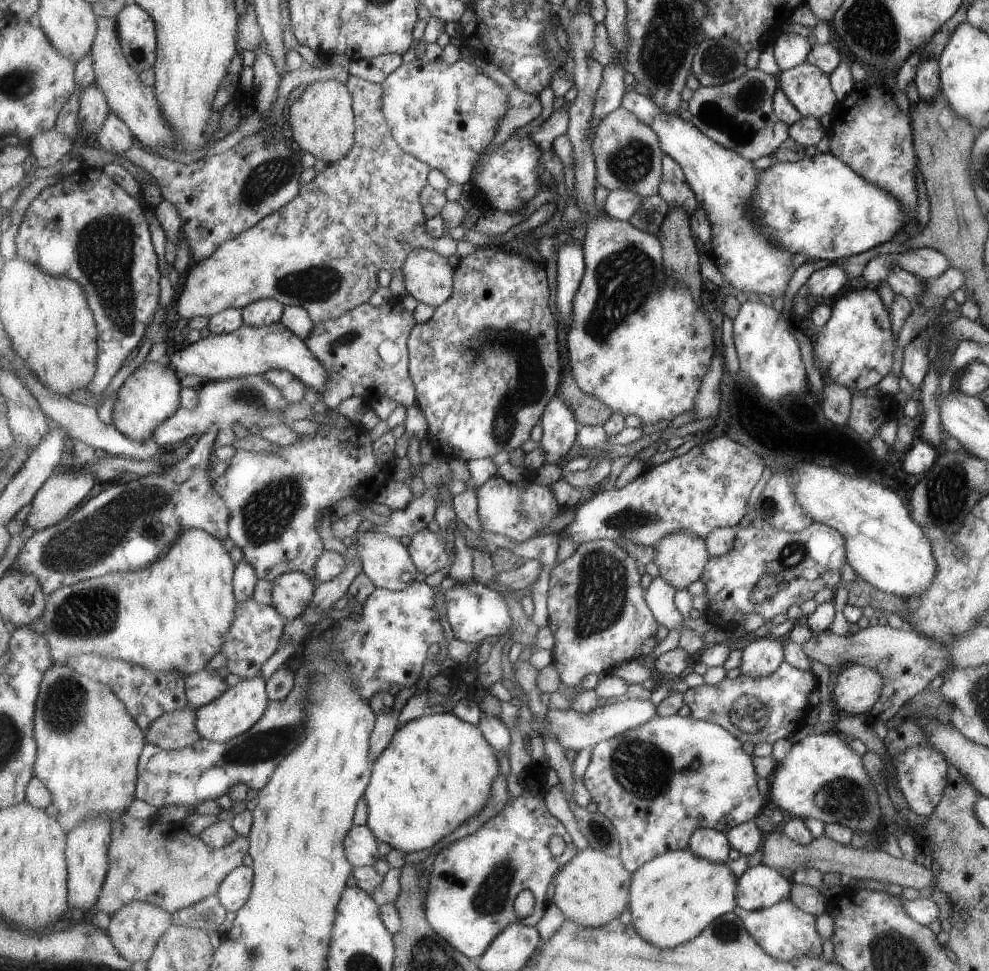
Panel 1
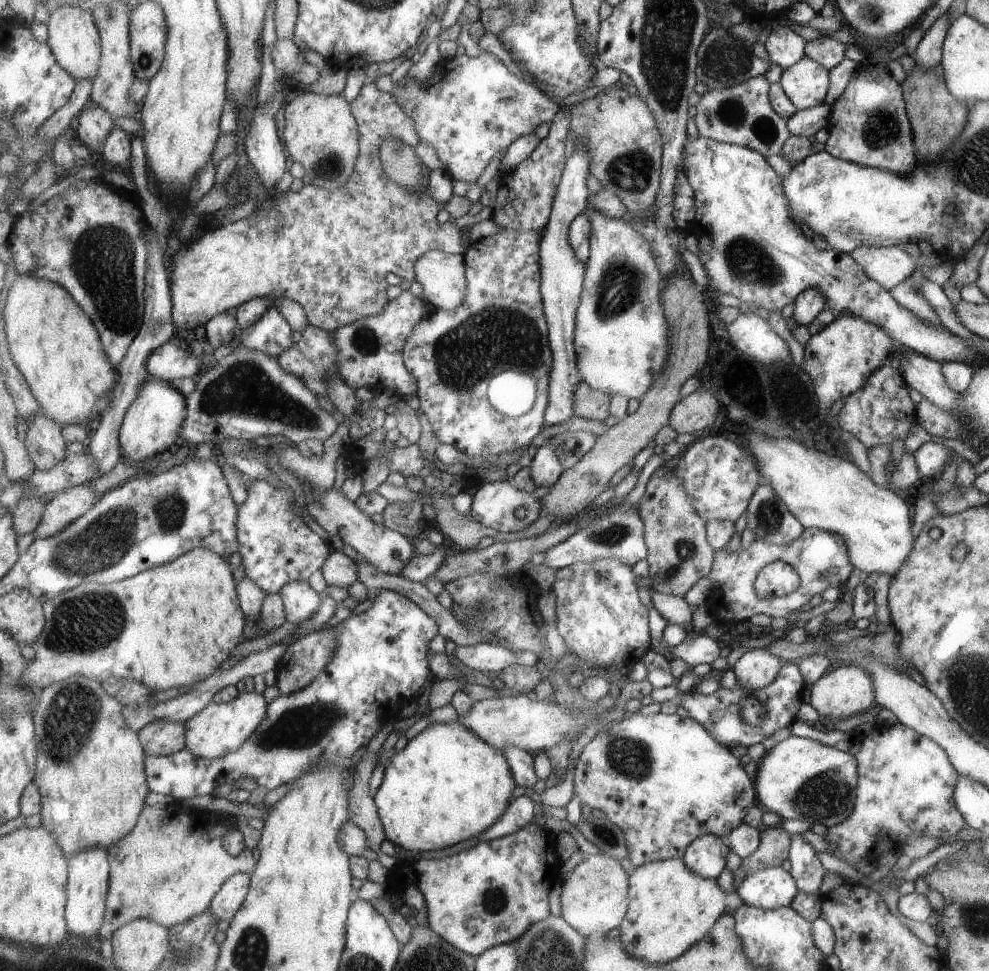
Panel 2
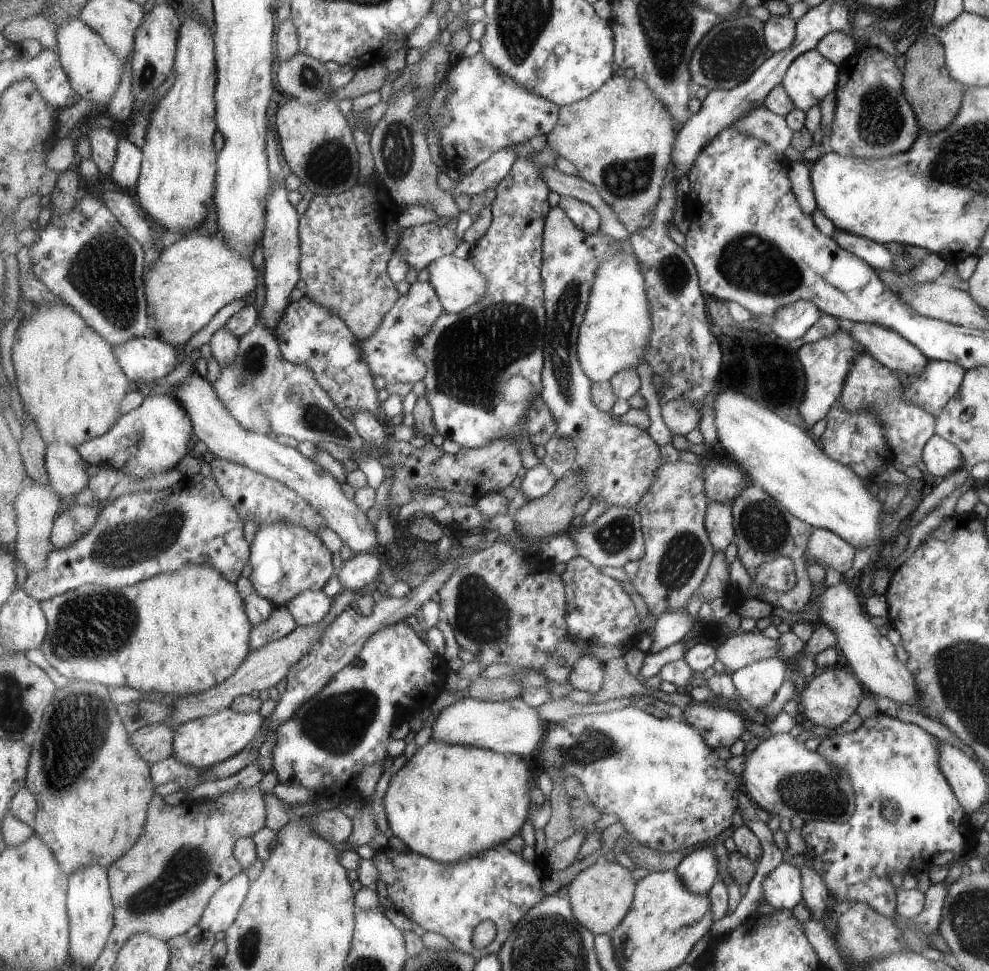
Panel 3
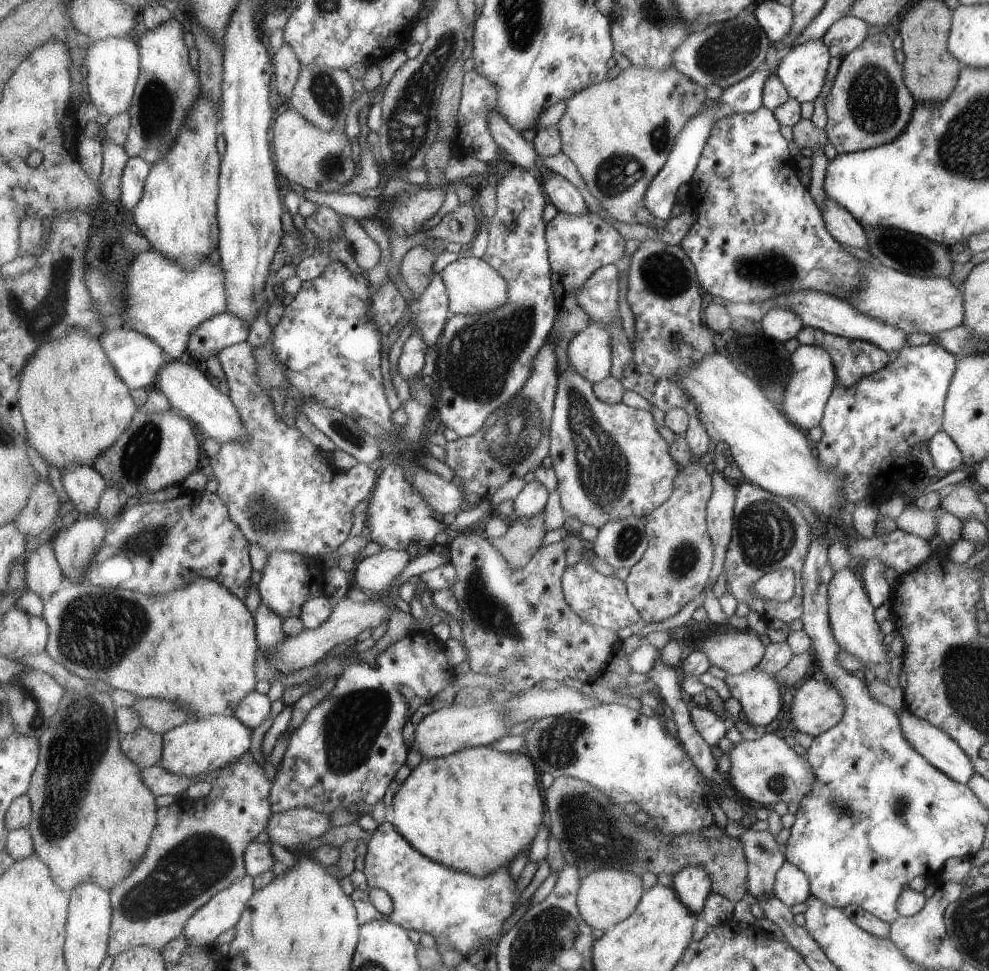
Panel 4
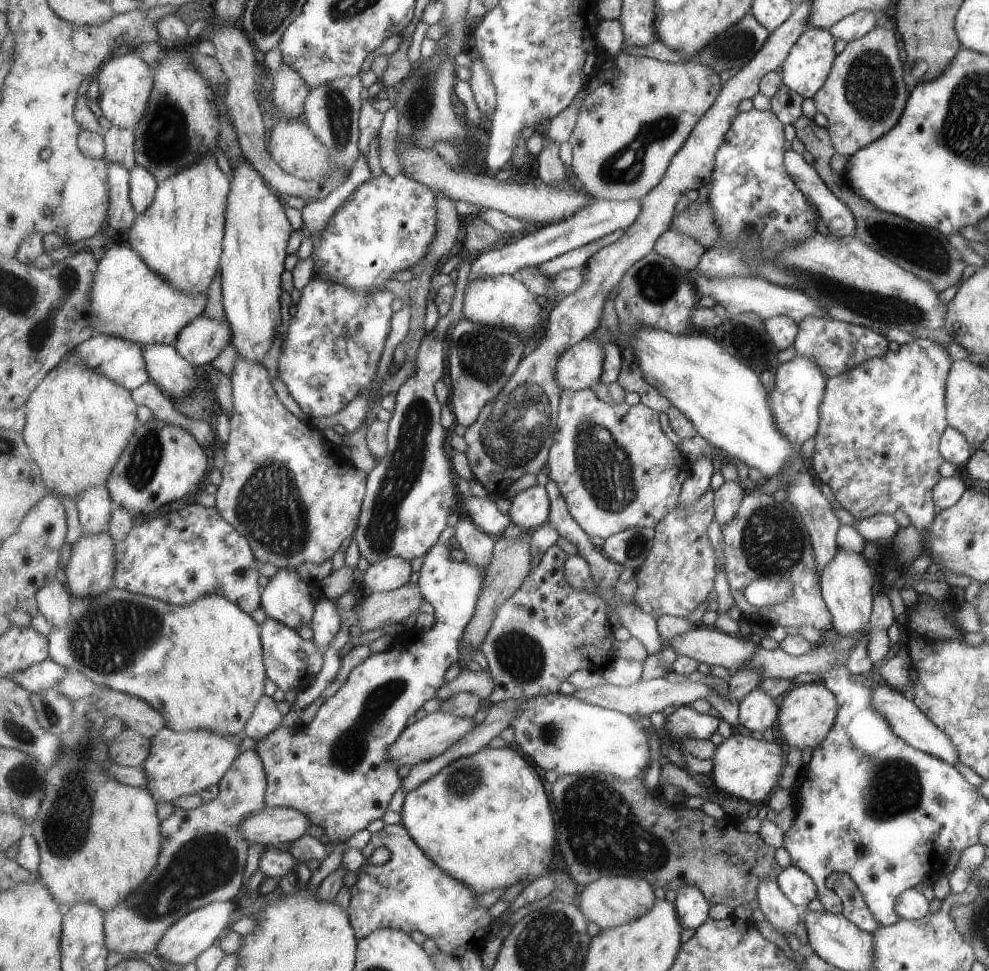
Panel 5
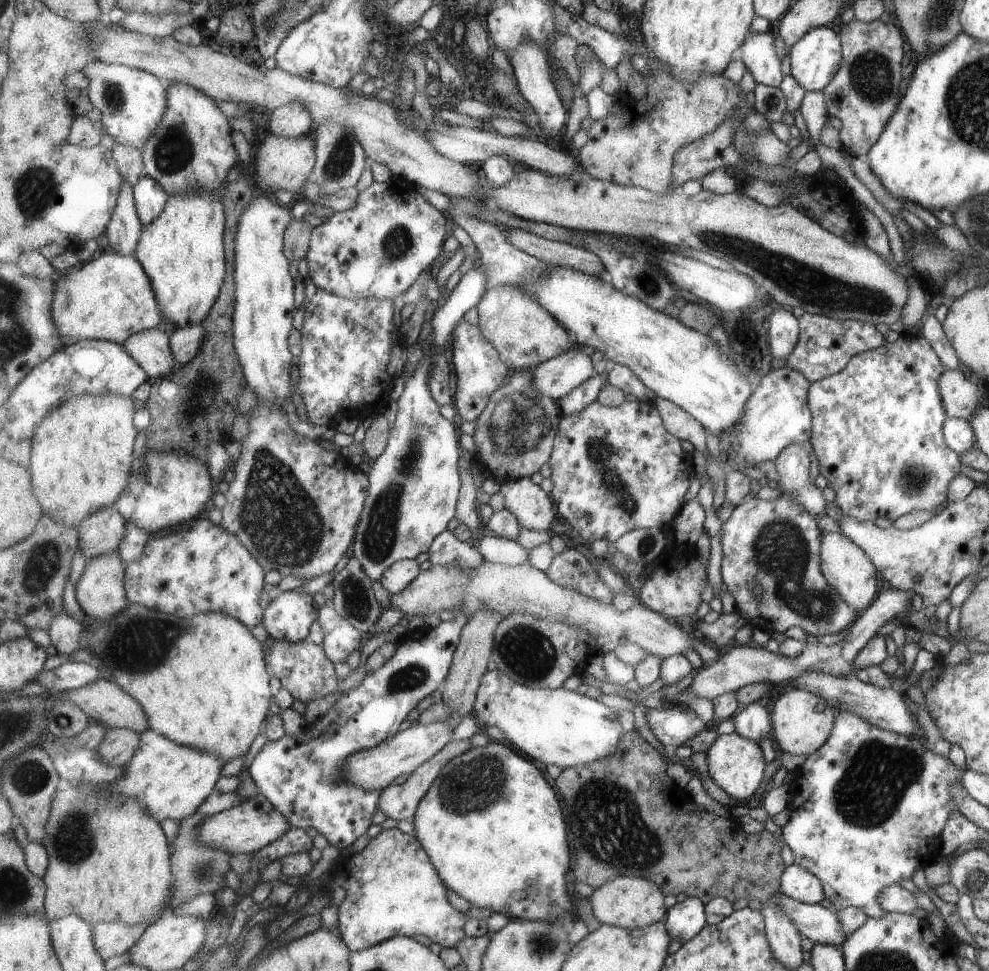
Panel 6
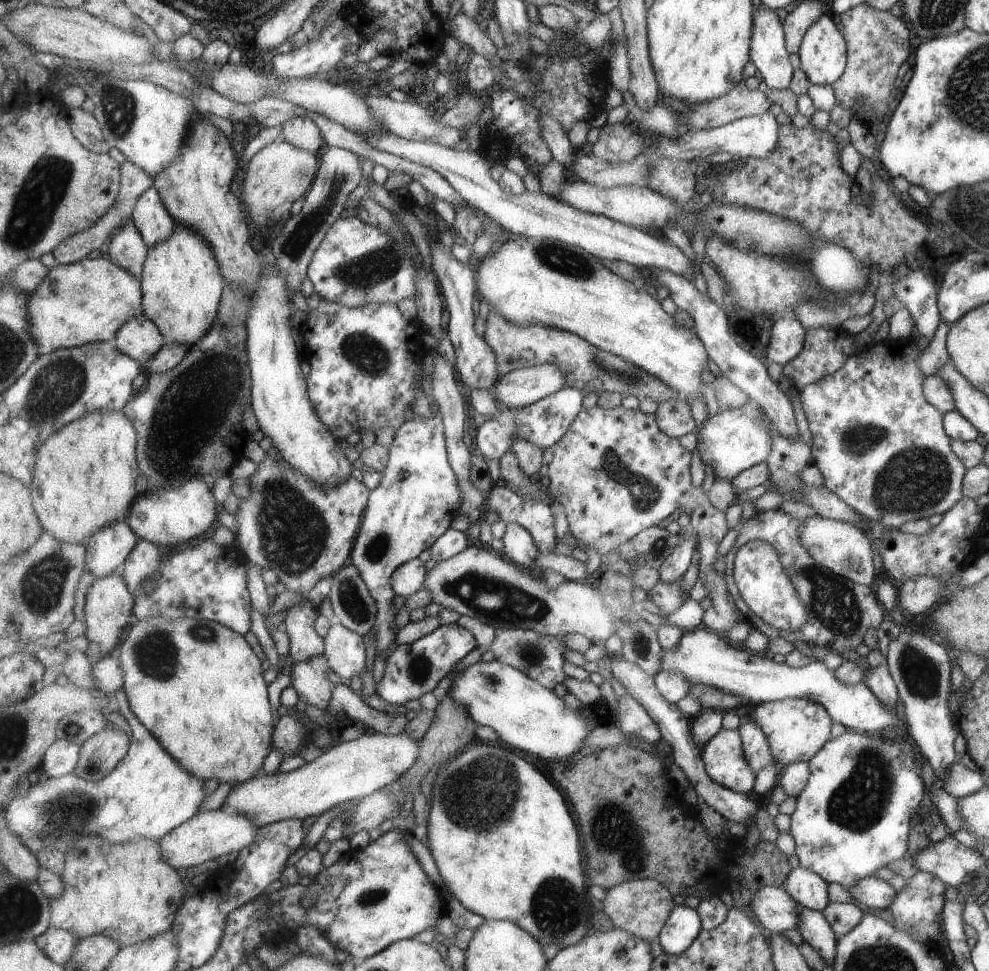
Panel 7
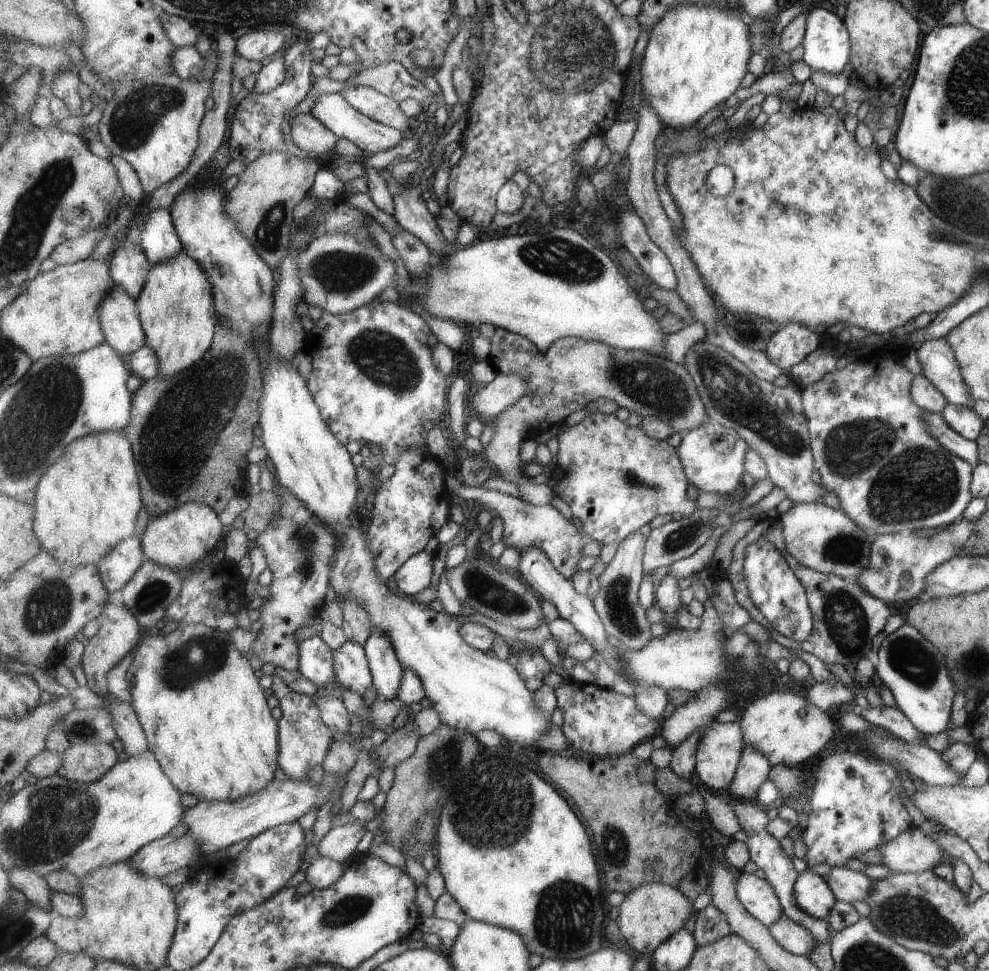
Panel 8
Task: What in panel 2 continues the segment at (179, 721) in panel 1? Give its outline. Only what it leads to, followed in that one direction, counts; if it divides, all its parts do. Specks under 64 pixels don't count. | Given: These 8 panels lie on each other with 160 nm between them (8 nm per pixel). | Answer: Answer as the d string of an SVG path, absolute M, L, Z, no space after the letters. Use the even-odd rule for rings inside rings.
M156 720L138 731L147 756L170 755L186 746L186 722Z

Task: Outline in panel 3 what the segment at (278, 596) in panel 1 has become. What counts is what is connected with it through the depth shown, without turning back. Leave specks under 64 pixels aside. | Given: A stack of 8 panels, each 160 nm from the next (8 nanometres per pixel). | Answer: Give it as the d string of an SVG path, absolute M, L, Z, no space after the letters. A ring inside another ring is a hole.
M323 590L304 591L299 592L286 608L293 614L298 626L309 626L321 622L329 614L333 602L334 598L327 596Z

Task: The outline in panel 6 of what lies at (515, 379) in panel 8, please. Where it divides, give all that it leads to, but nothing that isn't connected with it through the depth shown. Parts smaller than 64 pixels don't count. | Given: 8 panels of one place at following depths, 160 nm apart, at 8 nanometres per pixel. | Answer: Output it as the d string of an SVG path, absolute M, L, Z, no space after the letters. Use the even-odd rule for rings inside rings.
M575 349L542 362L534 369L534 385L543 394L558 400L595 374L589 350Z

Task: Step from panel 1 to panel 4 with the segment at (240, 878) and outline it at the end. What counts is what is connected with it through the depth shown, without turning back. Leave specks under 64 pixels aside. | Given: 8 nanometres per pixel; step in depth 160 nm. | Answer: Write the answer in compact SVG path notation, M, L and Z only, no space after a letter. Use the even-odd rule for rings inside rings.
M248 874L228 889L218 892L186 922L183 932L192 945L209 946L223 932L237 926L255 892L253 877Z

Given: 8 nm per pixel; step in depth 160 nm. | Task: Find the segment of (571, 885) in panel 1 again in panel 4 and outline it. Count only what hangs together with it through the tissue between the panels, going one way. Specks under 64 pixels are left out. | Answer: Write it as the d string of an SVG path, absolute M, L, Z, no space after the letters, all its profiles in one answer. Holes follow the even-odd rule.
M611 867L599 869L582 879L578 892L578 907L587 924L592 928L608 931L635 912L646 892L641 875Z

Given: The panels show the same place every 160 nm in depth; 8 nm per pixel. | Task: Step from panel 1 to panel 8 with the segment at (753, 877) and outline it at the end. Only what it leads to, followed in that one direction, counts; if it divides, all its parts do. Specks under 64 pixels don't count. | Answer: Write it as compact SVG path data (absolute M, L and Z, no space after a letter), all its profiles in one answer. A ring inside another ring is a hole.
M810 871L800 872L794 880L794 902L809 916L826 920L830 908L837 902L827 880Z

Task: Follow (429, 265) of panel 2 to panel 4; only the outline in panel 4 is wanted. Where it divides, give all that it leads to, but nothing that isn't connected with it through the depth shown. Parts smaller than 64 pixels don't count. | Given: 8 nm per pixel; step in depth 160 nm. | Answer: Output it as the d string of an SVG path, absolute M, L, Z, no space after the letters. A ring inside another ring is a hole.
M465 257L449 263L441 272L450 294L451 315L482 315L508 302L508 282L483 257Z

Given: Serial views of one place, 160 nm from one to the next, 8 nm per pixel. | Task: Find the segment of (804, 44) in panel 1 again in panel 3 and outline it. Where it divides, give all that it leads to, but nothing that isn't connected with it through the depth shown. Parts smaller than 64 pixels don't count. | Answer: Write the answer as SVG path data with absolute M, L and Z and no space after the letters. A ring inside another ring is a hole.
M769 15L763 24L763 41L772 53L787 50L795 40L796 21L785 16Z

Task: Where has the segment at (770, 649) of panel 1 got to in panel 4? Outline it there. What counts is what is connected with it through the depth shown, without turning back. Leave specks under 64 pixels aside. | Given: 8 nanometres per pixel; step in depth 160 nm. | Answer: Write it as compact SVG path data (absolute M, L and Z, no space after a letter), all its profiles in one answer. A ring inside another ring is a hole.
M763 671L727 674L723 681L730 697L741 704L741 724L767 726L781 708L779 686L774 674Z

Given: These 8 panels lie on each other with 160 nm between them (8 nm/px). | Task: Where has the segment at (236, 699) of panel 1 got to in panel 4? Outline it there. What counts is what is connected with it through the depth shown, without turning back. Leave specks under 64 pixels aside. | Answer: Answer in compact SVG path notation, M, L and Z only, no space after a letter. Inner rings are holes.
M213 715L191 720L172 728L164 734L161 766L175 774L186 777L207 777L232 765L251 748L253 729L236 716Z

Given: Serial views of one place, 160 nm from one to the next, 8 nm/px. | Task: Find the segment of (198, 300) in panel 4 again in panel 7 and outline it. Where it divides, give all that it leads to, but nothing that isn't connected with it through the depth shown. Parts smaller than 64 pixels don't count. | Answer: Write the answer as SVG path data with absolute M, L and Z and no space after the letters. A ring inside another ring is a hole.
M85 257L73 264L57 264L48 270L42 284L30 296L29 307L26 308L30 332L38 342L41 355L59 349L79 348L92 342L113 341L127 319L144 314L142 298L142 279L116 265L110 258Z

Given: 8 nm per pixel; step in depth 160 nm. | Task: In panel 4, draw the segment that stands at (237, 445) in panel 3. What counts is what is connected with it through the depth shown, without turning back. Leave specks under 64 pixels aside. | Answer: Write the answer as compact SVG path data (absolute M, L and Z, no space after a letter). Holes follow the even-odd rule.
M179 357L167 358L159 371L156 385L167 396L169 404L197 426L198 431L203 433L203 438L214 438L223 446L229 441L238 441L244 435L246 429L241 423L233 399L215 388L209 374L201 372L193 364L183 362Z

